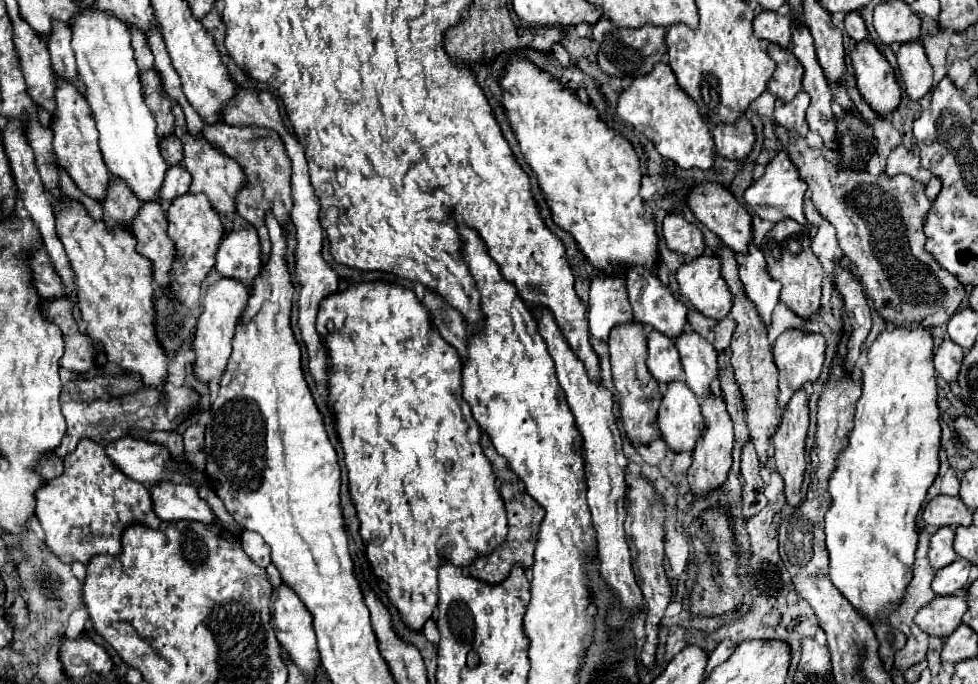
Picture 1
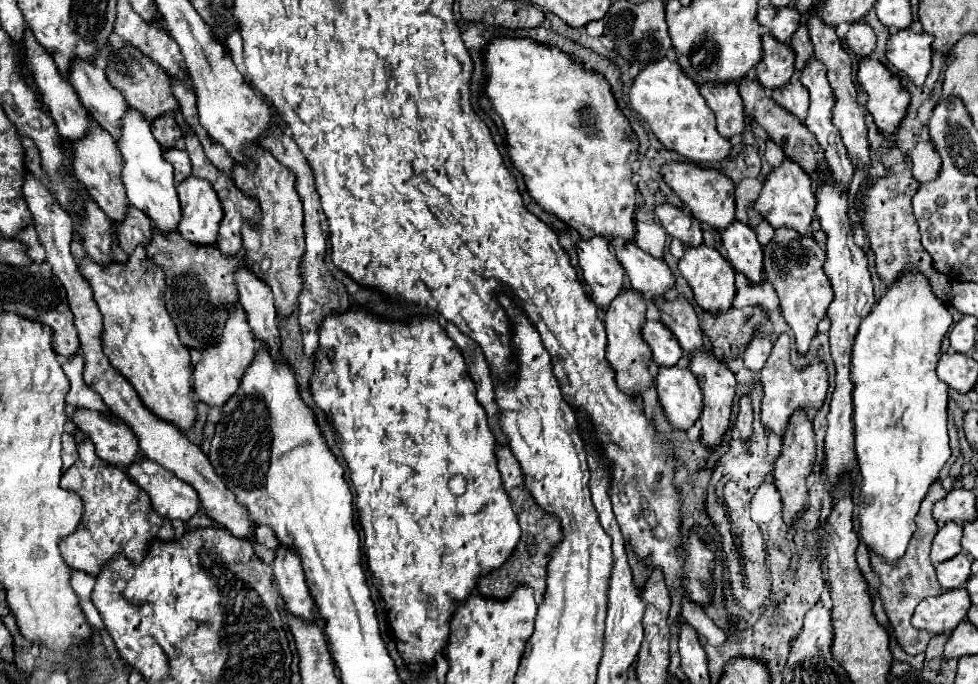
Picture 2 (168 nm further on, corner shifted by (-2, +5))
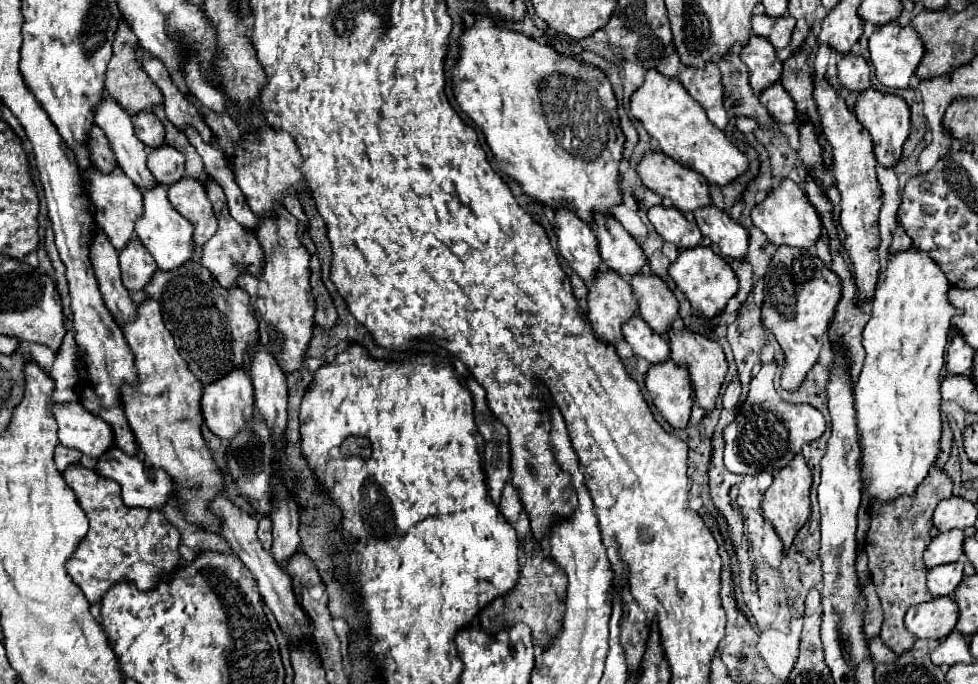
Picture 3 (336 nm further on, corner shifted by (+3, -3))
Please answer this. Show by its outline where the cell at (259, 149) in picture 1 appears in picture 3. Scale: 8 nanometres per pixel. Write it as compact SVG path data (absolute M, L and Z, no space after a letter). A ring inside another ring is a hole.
M285 208L277 212L277 220L261 220L261 226L257 228L257 240L265 252L263 272L259 276L241 276L239 286L251 298L255 316L259 320L261 344L277 360L285 374L293 374L303 368L315 326L315 300L309 286L309 254L297 238L297 220Z

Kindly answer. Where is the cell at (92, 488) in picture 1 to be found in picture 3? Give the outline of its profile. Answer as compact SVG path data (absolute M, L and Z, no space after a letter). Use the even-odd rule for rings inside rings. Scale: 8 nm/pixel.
M81 464L69 466L63 472L63 478L89 518L89 532L75 550L75 556L69 558L67 572L91 604L99 602L105 592L119 582L135 582L139 590L151 590L161 584L161 580L171 578L181 562L181 534L175 526L165 518L163 524L149 522L149 508L125 506L117 482L103 478L91 468L83 468Z

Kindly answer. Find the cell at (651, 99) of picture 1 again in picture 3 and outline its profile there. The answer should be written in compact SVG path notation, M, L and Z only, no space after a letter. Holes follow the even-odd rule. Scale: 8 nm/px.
M649 68L643 86L631 96L631 114L643 122L643 128L659 144L661 152L679 164L701 172L709 184L727 186L749 170L747 156L739 152L713 122L709 122L705 110L687 94L677 78L663 76L655 68Z

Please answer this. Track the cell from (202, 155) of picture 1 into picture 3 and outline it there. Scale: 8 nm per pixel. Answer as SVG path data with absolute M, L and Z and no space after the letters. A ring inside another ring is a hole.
M209 182L207 184L207 196L213 204L213 212L217 216L217 222L219 222L219 228L217 232L213 234L211 240L205 242L203 246L203 258L201 258L201 264L213 274L213 278L223 286L223 288L233 288L237 286L237 278L241 272L249 272L249 274L259 274L259 266L265 264L263 260L263 250L257 242L257 236L245 228L241 228L241 224L237 224L229 212L227 212L227 204L225 204L225 194L223 190L215 184L215 182Z

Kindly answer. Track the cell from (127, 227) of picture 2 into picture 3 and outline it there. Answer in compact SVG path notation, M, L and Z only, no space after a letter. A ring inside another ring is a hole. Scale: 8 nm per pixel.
M133 238L127 244L127 248L119 252L119 264L121 264L123 284L129 292L143 290L157 270L153 256L147 252L147 248L137 238Z

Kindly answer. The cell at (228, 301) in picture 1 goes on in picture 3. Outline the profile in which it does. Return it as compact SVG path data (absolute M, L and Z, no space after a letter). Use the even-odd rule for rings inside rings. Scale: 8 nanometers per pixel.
M237 368L231 374L227 374L225 378L209 384L203 390L203 400L201 400L201 408L203 408L203 416L205 416L205 424L209 426L209 430L219 436L221 440L231 440L237 430L241 432L241 428L253 418L253 410L255 410L255 400L253 400L253 384L249 380L247 370Z

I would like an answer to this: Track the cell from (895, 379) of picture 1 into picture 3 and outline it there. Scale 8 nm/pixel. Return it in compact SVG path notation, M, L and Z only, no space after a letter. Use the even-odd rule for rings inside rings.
M911 246L909 250L889 254L885 280L877 284L875 298L871 302L871 318L863 330L863 346L867 356L853 392L857 428L863 450L863 484L873 498L895 500L903 494L913 496L915 488L923 482L931 464L937 460L941 436L939 372L945 364L943 354L947 346L951 318L957 314L957 308L953 308L947 300L949 288L951 284L947 276L941 272L941 266L937 266L937 262L933 262L933 258L927 252L921 252L915 246Z

